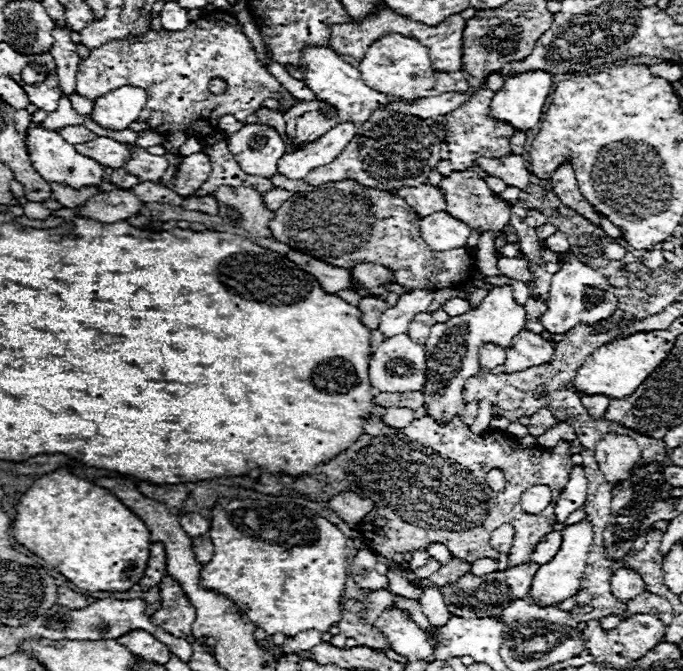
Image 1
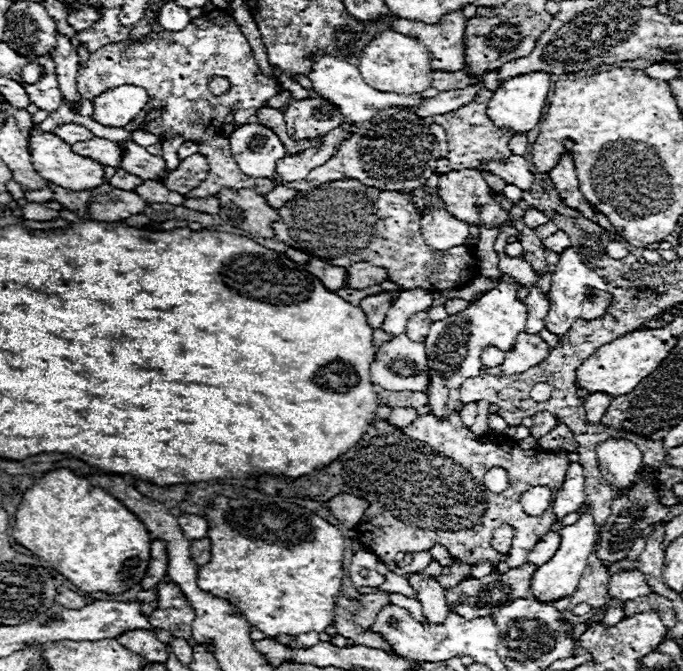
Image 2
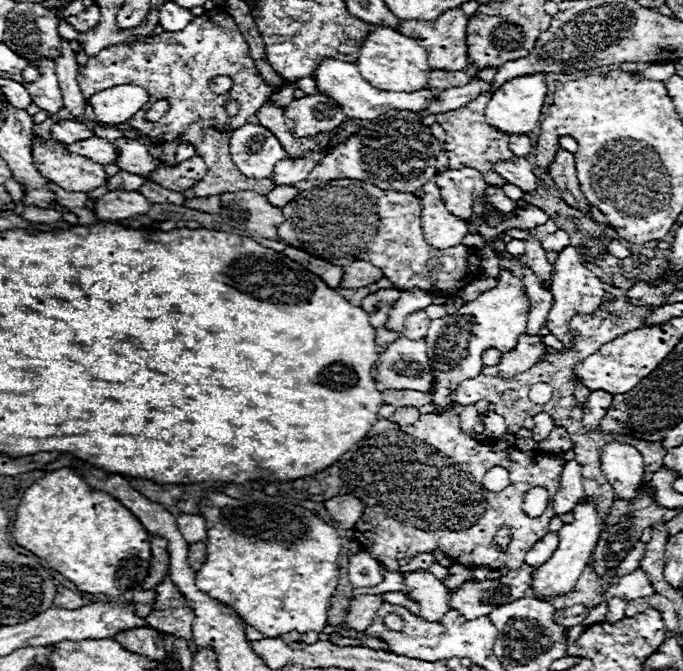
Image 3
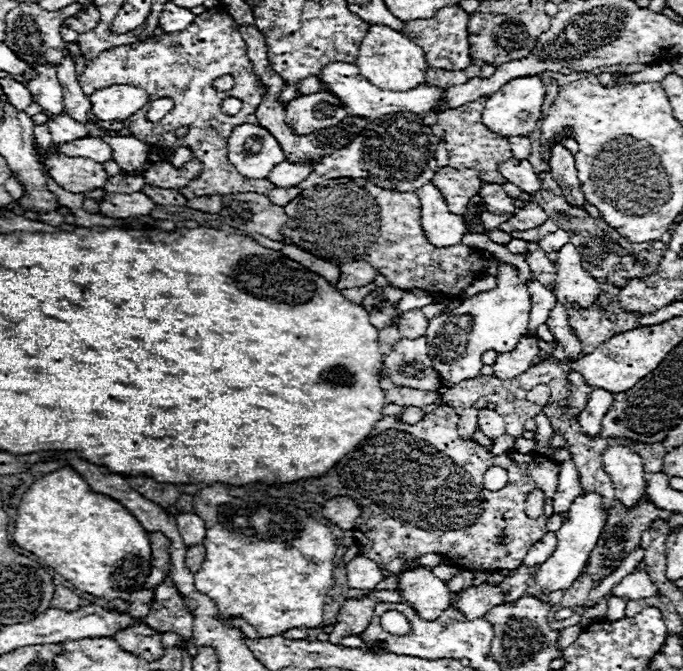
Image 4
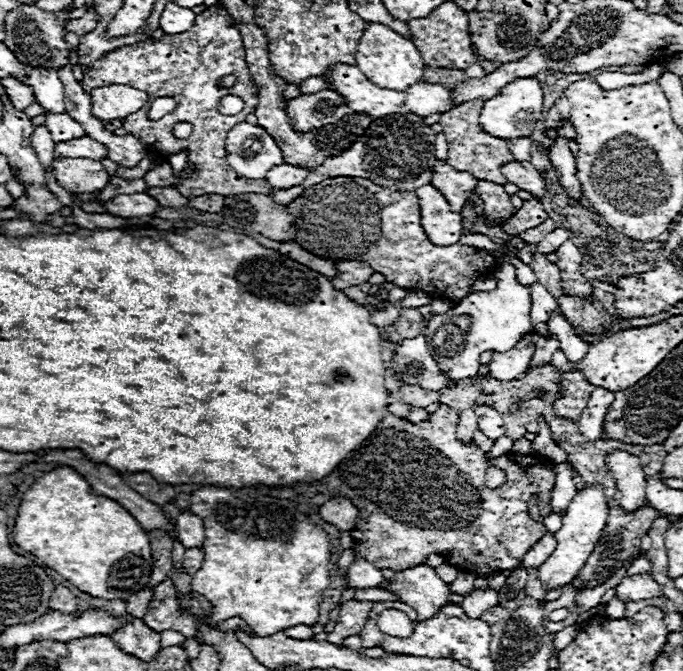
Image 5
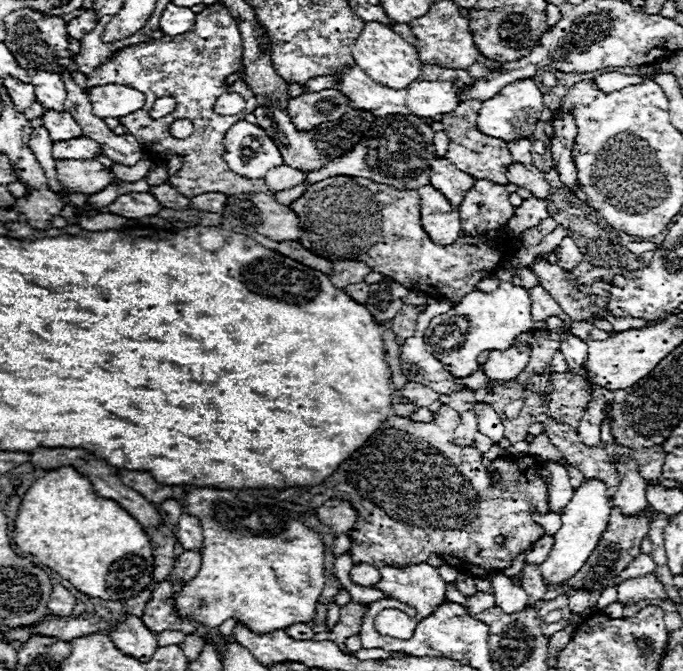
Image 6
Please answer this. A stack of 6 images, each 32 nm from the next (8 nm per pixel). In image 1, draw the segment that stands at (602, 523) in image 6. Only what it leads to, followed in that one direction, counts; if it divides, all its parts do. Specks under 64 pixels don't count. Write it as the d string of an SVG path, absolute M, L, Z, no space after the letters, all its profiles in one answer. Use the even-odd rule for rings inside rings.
M582 520L574 526L568 526L566 530L560 532L562 534L562 546L558 550L558 554L542 564L534 576L532 582L532 590L530 590L530 600L538 606L556 606L558 602L564 602L566 598L572 598L582 582L582 574L584 574L584 566L586 566L586 556L590 552L592 546L592 528L588 520Z

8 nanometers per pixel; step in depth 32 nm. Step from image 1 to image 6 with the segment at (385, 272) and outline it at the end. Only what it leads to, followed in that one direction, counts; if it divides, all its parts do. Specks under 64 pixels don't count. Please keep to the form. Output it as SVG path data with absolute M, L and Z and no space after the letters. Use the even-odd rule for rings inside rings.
M344 260L344 262L334 262L334 274L330 276L330 282L338 288L346 288L350 284L362 282L370 274L370 266L364 262L354 262L354 260Z

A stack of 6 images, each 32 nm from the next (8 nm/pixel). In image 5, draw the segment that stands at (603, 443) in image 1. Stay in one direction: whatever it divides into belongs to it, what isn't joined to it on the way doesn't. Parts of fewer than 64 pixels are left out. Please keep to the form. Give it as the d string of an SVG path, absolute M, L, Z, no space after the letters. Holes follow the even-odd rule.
M612 450L610 454L606 454L606 466L616 480L614 502L628 512L634 512L636 508L644 506L646 478L642 472L640 458L624 450Z

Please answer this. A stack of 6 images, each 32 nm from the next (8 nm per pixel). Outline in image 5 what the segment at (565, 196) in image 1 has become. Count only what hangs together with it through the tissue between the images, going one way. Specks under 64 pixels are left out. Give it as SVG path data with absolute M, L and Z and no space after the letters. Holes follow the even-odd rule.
M564 124L558 130L558 138L554 140L554 144L550 146L550 162L552 168L556 172L556 178L560 182L560 186L566 190L566 194L574 200L582 200L582 190L580 190L580 182L576 176L576 164L574 164L574 156L568 148L568 140L574 140L576 132L572 128L572 124Z

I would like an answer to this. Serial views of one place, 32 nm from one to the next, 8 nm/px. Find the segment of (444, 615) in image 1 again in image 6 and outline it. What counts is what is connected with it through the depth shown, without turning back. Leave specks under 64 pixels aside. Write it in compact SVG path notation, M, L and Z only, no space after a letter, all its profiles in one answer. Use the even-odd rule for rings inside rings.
M410 564L406 568L392 568L392 566L384 566L380 568L382 580L376 584L378 590L390 594L392 598L416 608L418 618L428 618L438 604L446 602L446 582L438 576L436 568L430 564Z

